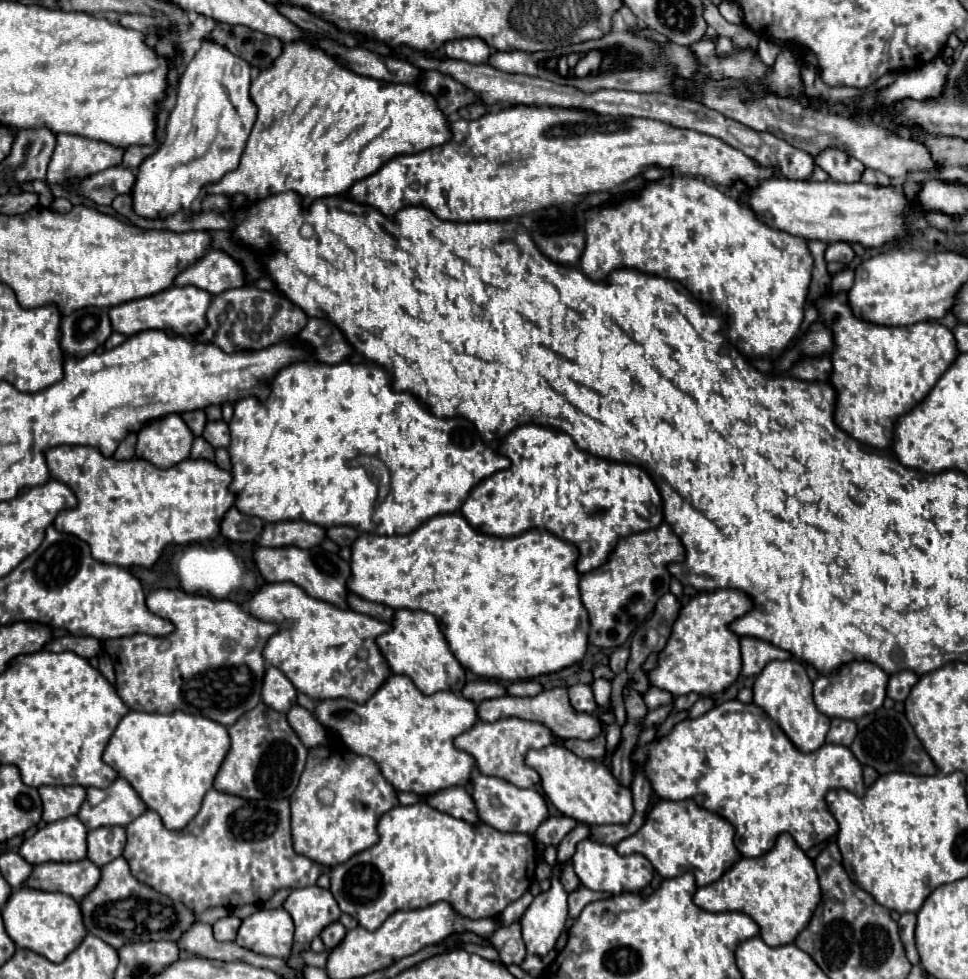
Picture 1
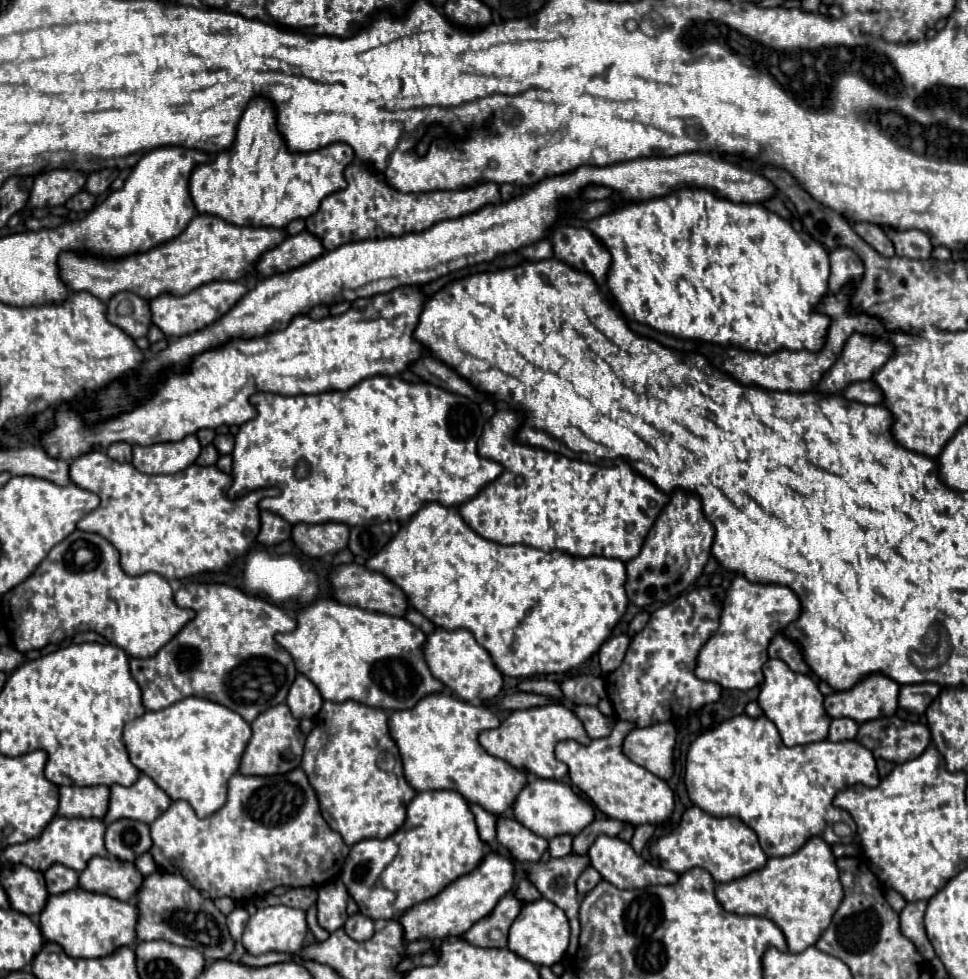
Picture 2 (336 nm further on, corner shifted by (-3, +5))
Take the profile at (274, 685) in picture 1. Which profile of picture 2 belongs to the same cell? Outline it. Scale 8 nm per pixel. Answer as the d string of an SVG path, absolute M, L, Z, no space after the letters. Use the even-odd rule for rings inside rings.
M297 674L285 704L291 708L291 714L295 718L313 718L319 712L323 698L309 678L305 678L303 674Z

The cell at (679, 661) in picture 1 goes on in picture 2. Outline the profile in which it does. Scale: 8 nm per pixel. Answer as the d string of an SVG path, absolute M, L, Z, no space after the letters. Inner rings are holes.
M737 576L723 598L719 628L699 650L693 674L701 680L719 684L721 688L751 690L753 686L761 684L761 654L765 662L769 638L797 620L799 612L801 602L793 590L779 584L753 584L743 576Z

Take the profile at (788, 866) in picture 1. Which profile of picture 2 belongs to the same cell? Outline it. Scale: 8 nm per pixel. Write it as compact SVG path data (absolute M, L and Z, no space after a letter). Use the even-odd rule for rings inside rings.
M813 836L791 856L769 858L761 870L755 870L733 882L721 882L715 888L715 896L727 912L755 914L775 922L785 934L789 952L797 954L817 942L823 930L829 926L837 906L843 898L843 886L831 846Z

